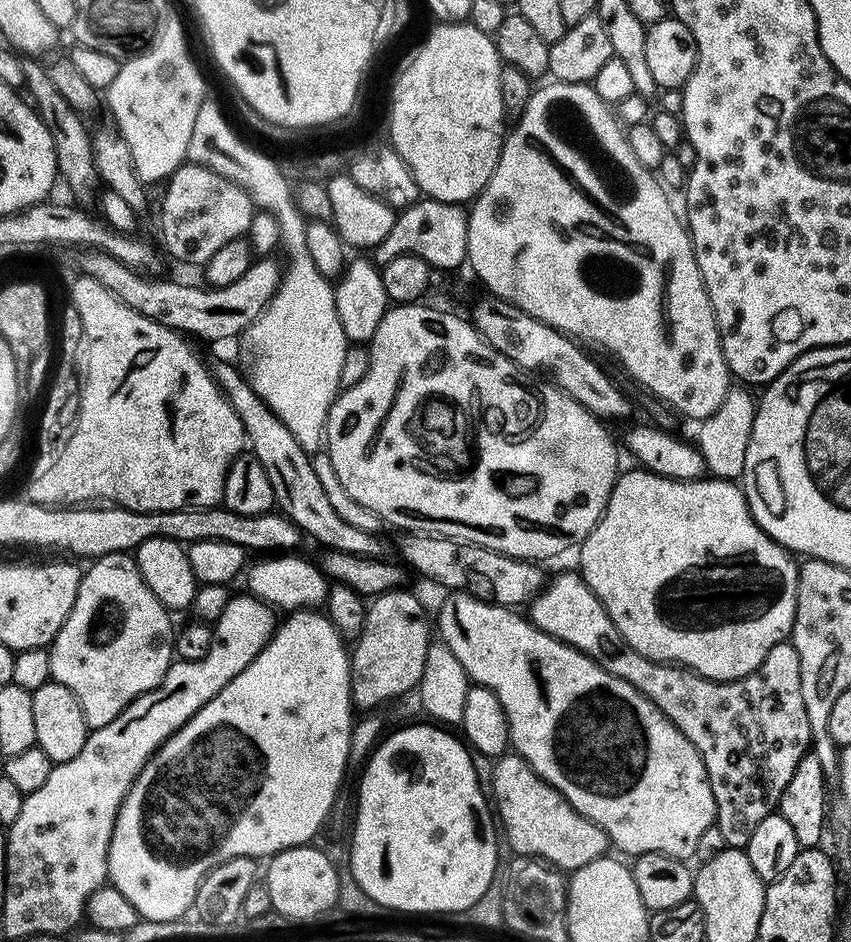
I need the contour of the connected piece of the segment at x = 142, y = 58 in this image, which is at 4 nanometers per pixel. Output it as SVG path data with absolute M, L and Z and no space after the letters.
M169 19L158 38L144 51L121 63L106 95L116 119L115 127L130 148L137 178L148 186L152 186L155 180L167 181L188 160L194 118L198 118L198 110L206 99L204 76L188 53L183 26Z

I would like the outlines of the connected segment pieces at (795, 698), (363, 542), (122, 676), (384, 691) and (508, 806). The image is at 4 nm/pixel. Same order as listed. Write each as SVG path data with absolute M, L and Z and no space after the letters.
M564 572L553 580L551 577L541 588L530 604L532 623L555 640L592 657L610 674L630 682L630 686L637 688L642 695L650 698L650 702L654 702L654 706L658 706L658 710L662 710L666 719L698 750L706 766L716 803L715 825L722 832L727 847L747 849L750 836L754 834L754 826L758 826L762 818L777 811L782 790L786 790L786 782L790 782L790 777L794 774L794 766L798 766L812 743L810 718L806 718L806 702L802 702L798 650L791 642L785 642L774 646L774 650L766 654L762 666L746 674L746 678L707 680L690 668L651 660L638 654L638 650L631 648L626 638L622 638L600 599L590 590L590 586L586 586L583 576L572 572Z
M228 360L211 361L210 371L212 379L242 422L251 455L262 462L266 478L270 478L270 486L274 486L279 511L293 520L305 537L313 536L318 543L325 544L325 549L355 556L383 557L385 552L380 545L379 535L358 530L350 526L350 522L342 522L342 518L338 518L338 510L334 510L330 498L326 498L326 490L322 490L322 482L318 482L312 456L300 445L298 438L294 438L294 434L280 421L266 401L252 389L251 379L245 373L243 376Z
M111 552L95 557L89 564L92 565L80 578L78 598L74 598L74 606L62 630L50 645L50 670L52 680L69 688L78 698L89 729L94 729L106 726L106 722L114 722L126 706L142 694L160 687L166 678L166 670L174 663L174 627L169 609L158 602L150 586L146 586L135 555Z
M408 591L383 592L368 604L364 629L355 637L356 649L350 652L352 703L357 709L380 710L376 708L406 695L420 683L434 624L428 621L423 602Z
M505 754L493 763L490 796L504 824L506 841L521 857L543 860L561 870L575 870L609 851L608 835L546 783L521 756Z

